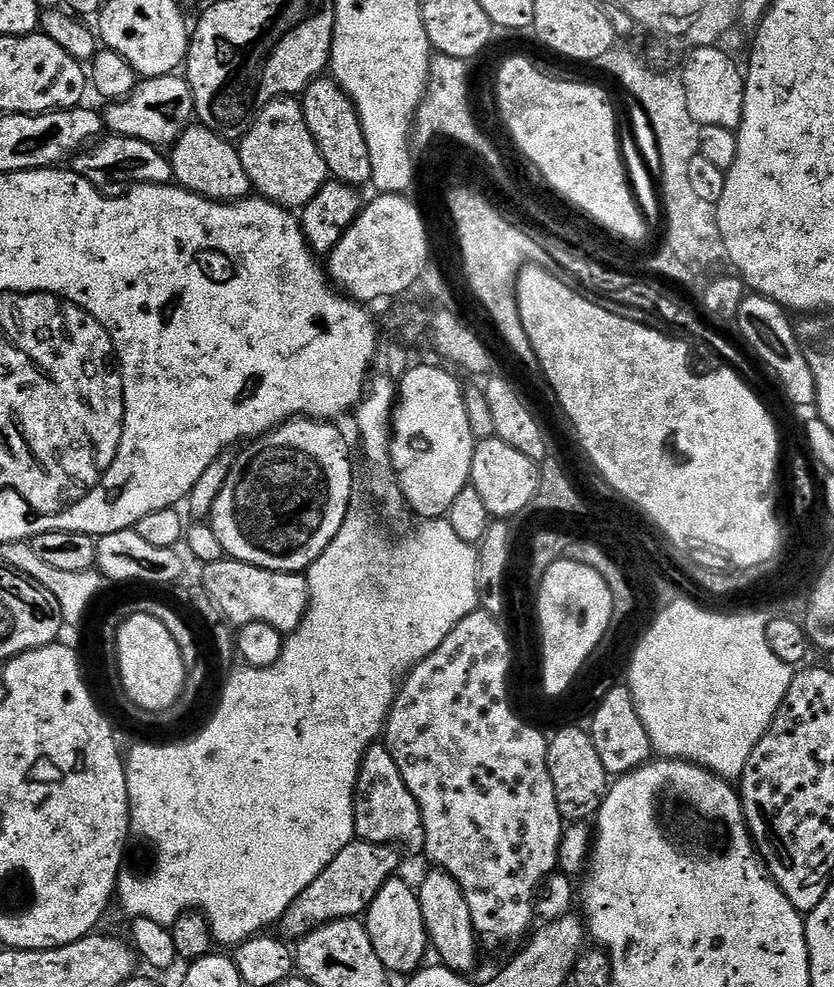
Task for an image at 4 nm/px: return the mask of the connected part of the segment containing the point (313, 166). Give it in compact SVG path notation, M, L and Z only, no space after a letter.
M279 96L256 113L250 130L238 141L238 151L242 158L242 170L246 170L253 189L263 199L277 204L279 208L302 210L310 202L310 198L314 198L314 194L318 194L318 190L322 190L322 186L330 179L326 162L314 142L314 134L310 134L310 126L306 126L303 103L290 96Z

